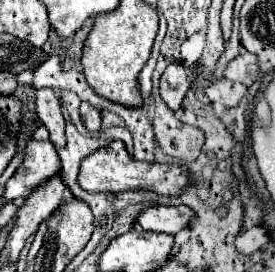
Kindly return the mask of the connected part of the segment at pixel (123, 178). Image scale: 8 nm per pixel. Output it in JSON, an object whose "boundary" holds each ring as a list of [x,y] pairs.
{"boundary":[[[110,141],[106,147],[92,151],[80,163],[78,185],[86,191],[104,191],[104,193],[118,193],[130,189],[150,189],[160,195],[180,195],[188,183],[188,171],[180,165],[160,165],[160,163],[140,163],[132,159],[122,141]]]}

